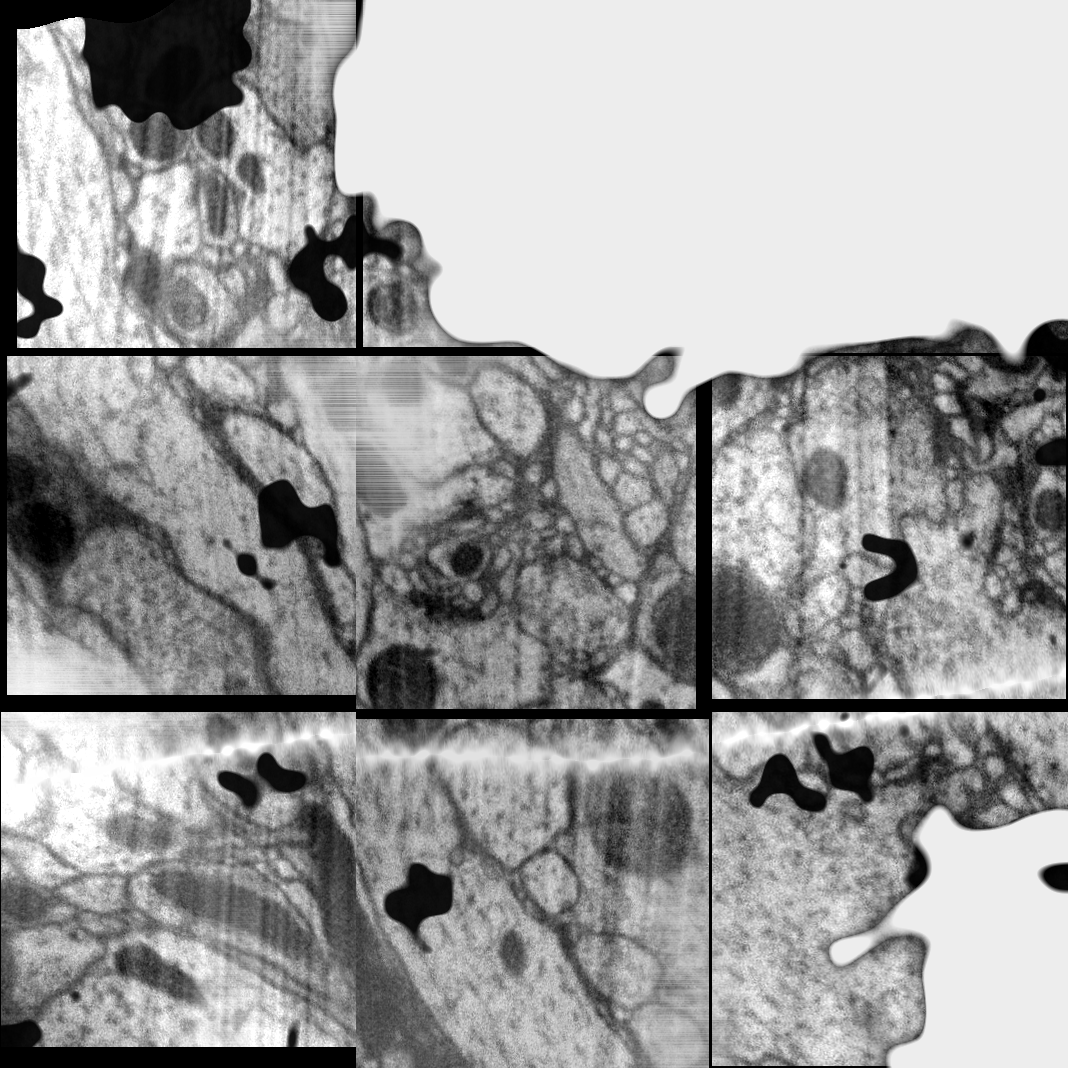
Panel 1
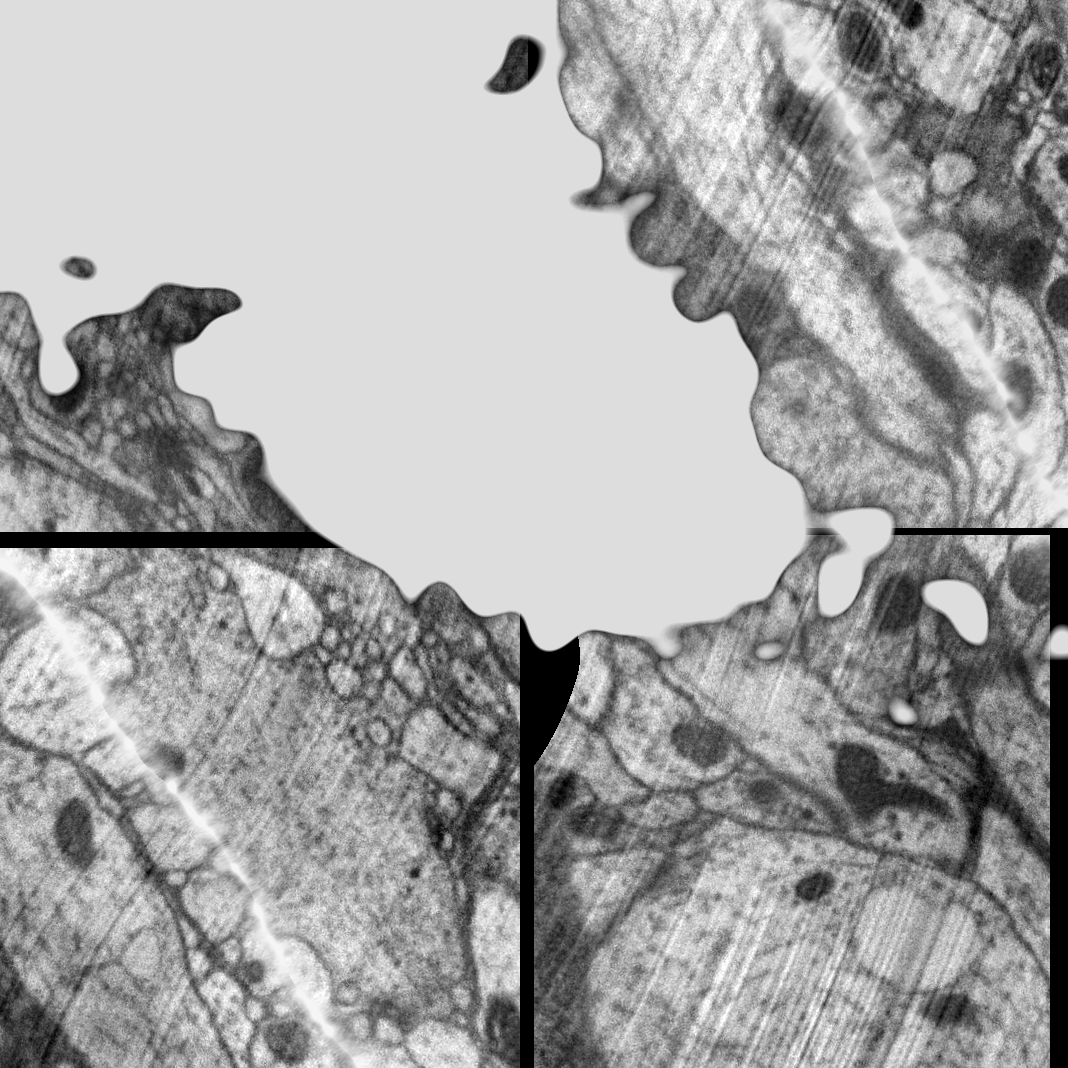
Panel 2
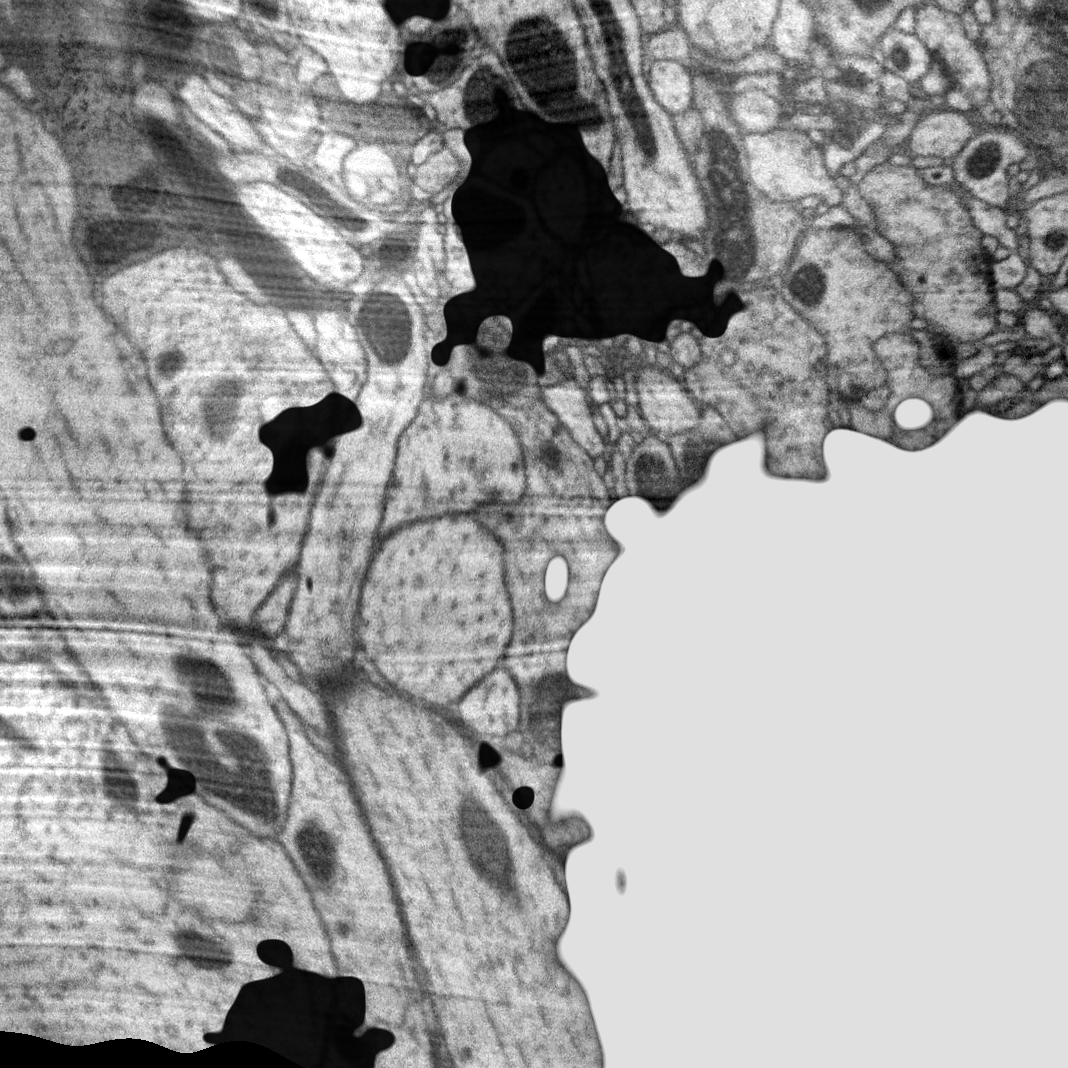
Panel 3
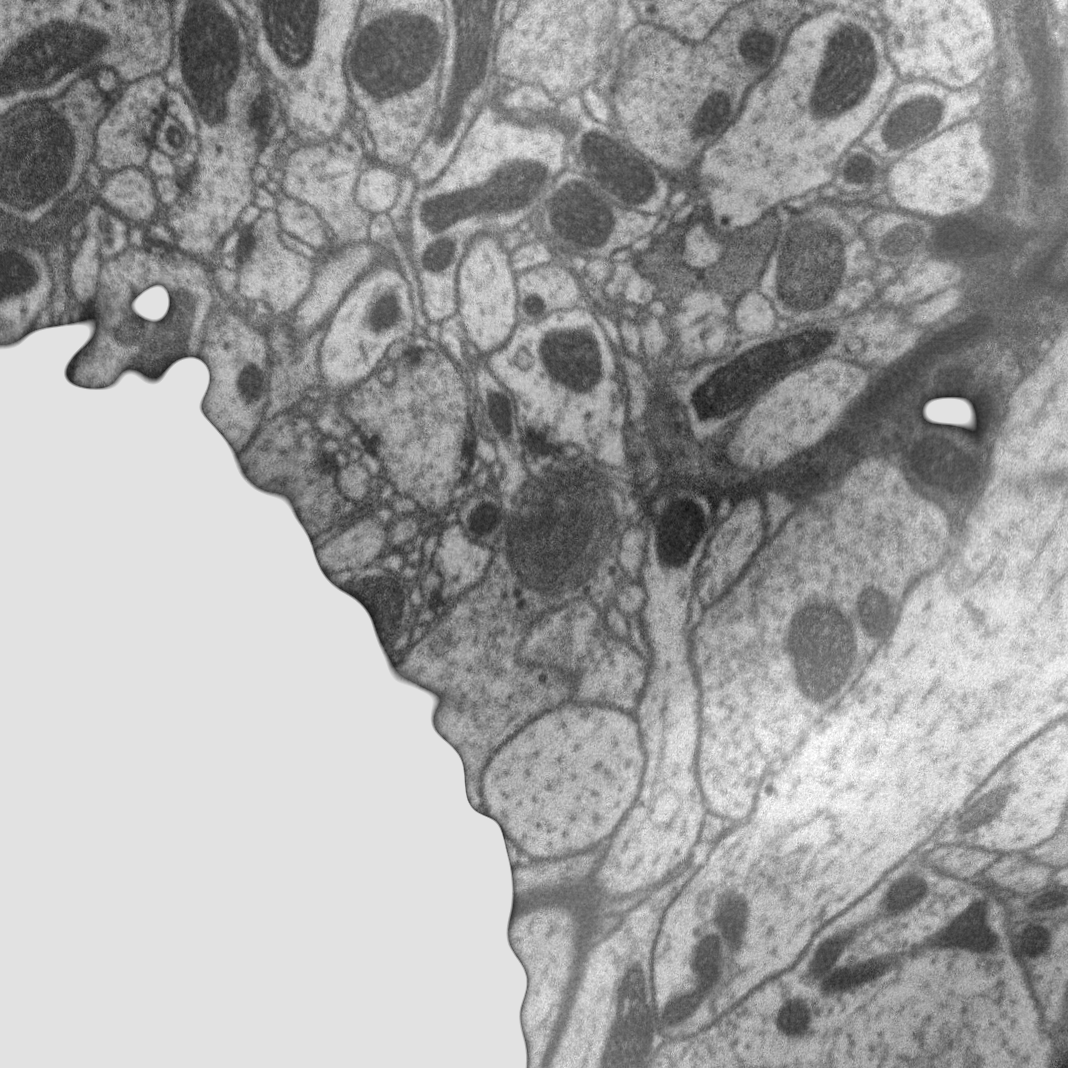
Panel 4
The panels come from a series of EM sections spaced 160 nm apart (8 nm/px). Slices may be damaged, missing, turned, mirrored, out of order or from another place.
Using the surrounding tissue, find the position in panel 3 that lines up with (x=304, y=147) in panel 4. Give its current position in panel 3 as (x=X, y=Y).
(x=737, y=29)

